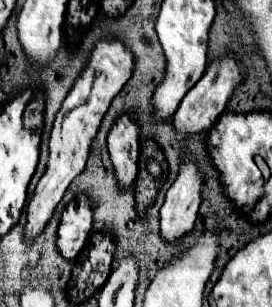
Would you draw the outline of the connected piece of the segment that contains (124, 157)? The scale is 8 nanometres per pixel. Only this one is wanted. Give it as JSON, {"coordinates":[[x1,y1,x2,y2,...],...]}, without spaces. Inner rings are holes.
{"coordinates":[[121,116,107,138,115,180,119,188,129,188,137,178,139,126,131,116]]}

